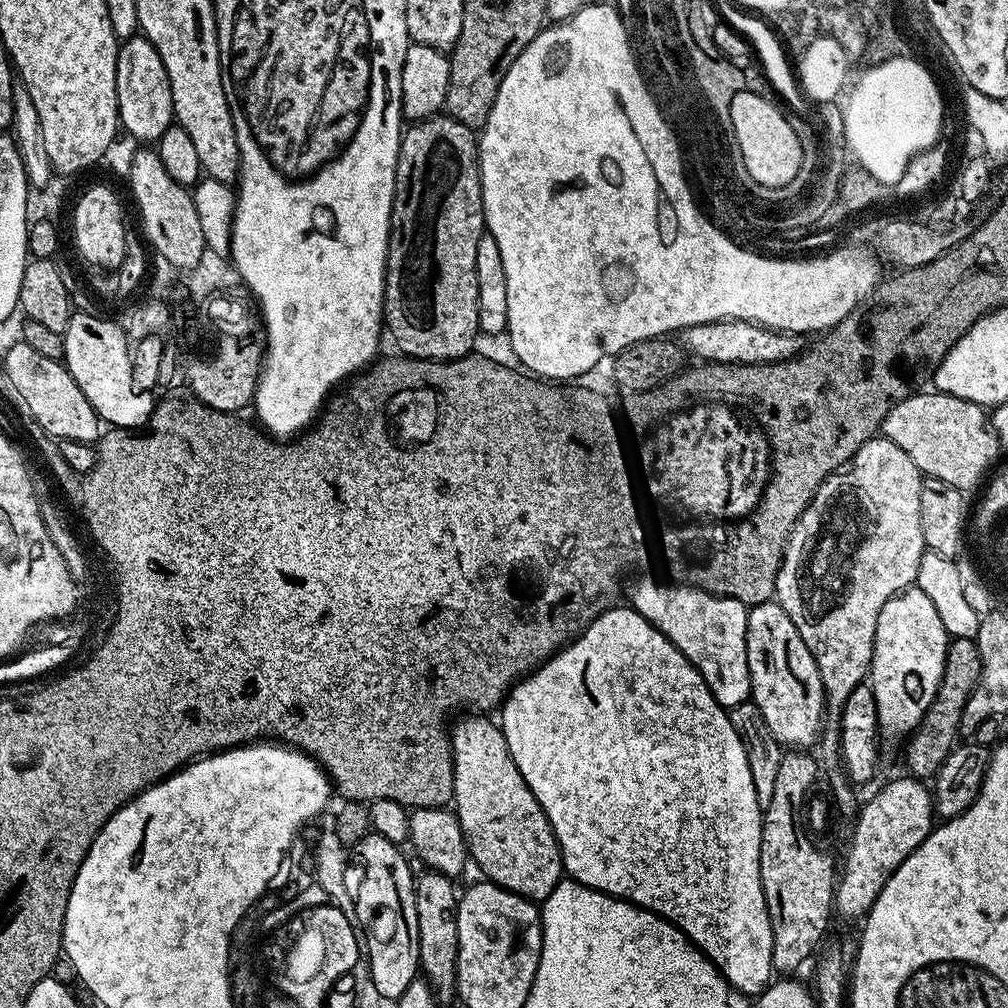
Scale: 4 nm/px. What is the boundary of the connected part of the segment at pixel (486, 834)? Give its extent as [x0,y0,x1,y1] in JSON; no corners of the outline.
[450,714,564,902]

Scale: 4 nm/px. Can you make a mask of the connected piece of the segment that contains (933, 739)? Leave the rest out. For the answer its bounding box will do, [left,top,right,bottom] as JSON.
[904,639,982,778]

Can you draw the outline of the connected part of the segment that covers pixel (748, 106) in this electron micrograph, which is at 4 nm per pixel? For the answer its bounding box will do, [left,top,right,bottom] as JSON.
[730,90,802,190]

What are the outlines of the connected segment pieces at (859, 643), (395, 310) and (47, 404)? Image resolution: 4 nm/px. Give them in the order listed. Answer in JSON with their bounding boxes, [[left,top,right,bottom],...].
[[774,438,926,769],[384,114,486,360],[2,342,102,445]]

